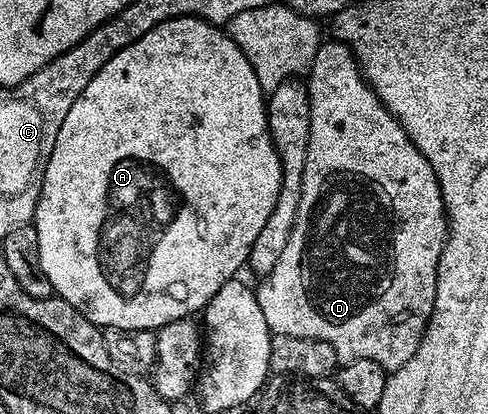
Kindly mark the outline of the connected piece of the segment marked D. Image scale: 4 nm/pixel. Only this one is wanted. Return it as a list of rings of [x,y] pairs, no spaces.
[[[338,39],[320,40],[319,49],[310,63],[305,84],[309,91],[309,155],[305,159],[305,179],[301,179],[301,203],[297,207],[297,219],[293,223],[293,231],[289,235],[289,243],[285,243],[285,251],[277,259],[273,271],[265,274],[265,279],[257,285],[257,296],[261,303],[261,311],[265,315],[265,323],[272,334],[284,333],[308,337],[311,341],[324,341],[333,347],[340,362],[346,363],[357,359],[373,359],[381,363],[381,367],[394,371],[402,367],[417,351],[423,338],[423,332],[431,321],[431,312],[435,306],[437,295],[437,271],[443,248],[447,242],[447,208],[443,206],[443,188],[439,186],[437,175],[421,155],[421,151],[411,142],[411,136],[404,131],[401,123],[385,107],[385,103],[367,84],[367,78],[355,53],[348,45]]]

